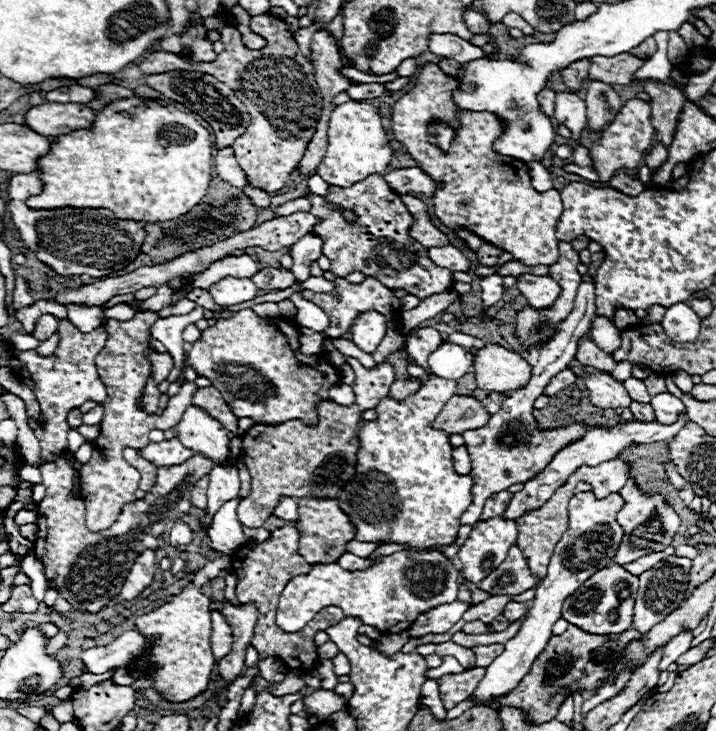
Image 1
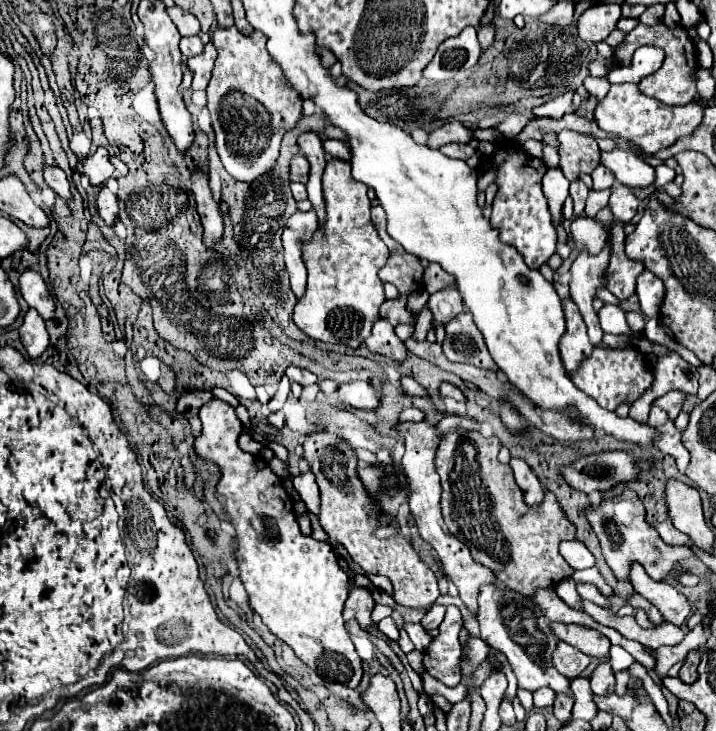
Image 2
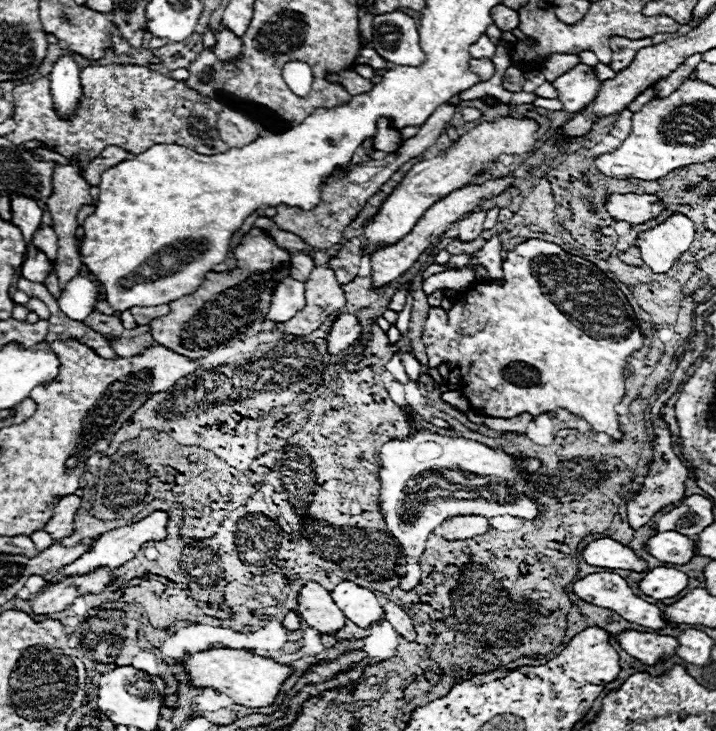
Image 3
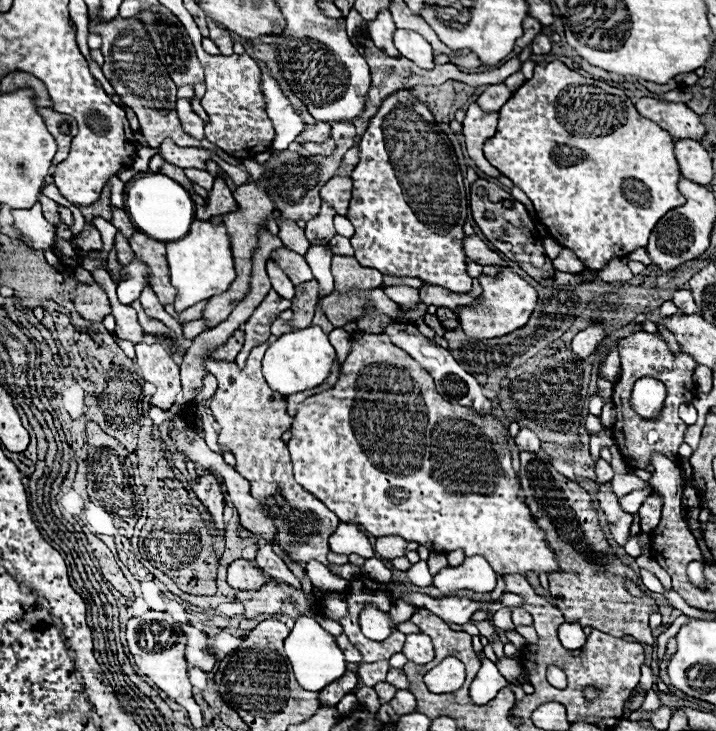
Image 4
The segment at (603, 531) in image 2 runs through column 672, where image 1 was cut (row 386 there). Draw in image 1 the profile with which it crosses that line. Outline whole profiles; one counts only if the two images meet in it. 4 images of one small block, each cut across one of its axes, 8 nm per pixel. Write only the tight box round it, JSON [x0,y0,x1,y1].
[544,370,578,396]

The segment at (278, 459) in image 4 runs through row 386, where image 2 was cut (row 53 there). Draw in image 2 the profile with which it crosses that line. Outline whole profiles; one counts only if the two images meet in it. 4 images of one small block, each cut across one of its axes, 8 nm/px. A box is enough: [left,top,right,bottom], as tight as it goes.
[206,26,302,182]

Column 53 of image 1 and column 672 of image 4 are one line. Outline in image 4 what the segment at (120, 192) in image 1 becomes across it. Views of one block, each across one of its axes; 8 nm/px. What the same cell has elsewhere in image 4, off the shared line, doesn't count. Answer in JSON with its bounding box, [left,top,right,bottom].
[484,60,686,270]

